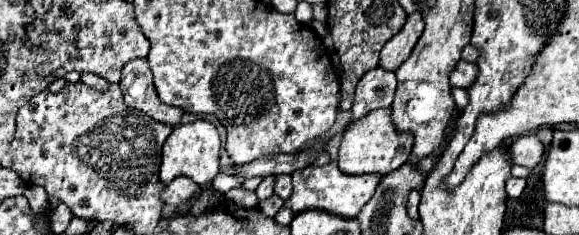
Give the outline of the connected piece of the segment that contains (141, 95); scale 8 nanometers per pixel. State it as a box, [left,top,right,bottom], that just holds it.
[120,58,182,126]

